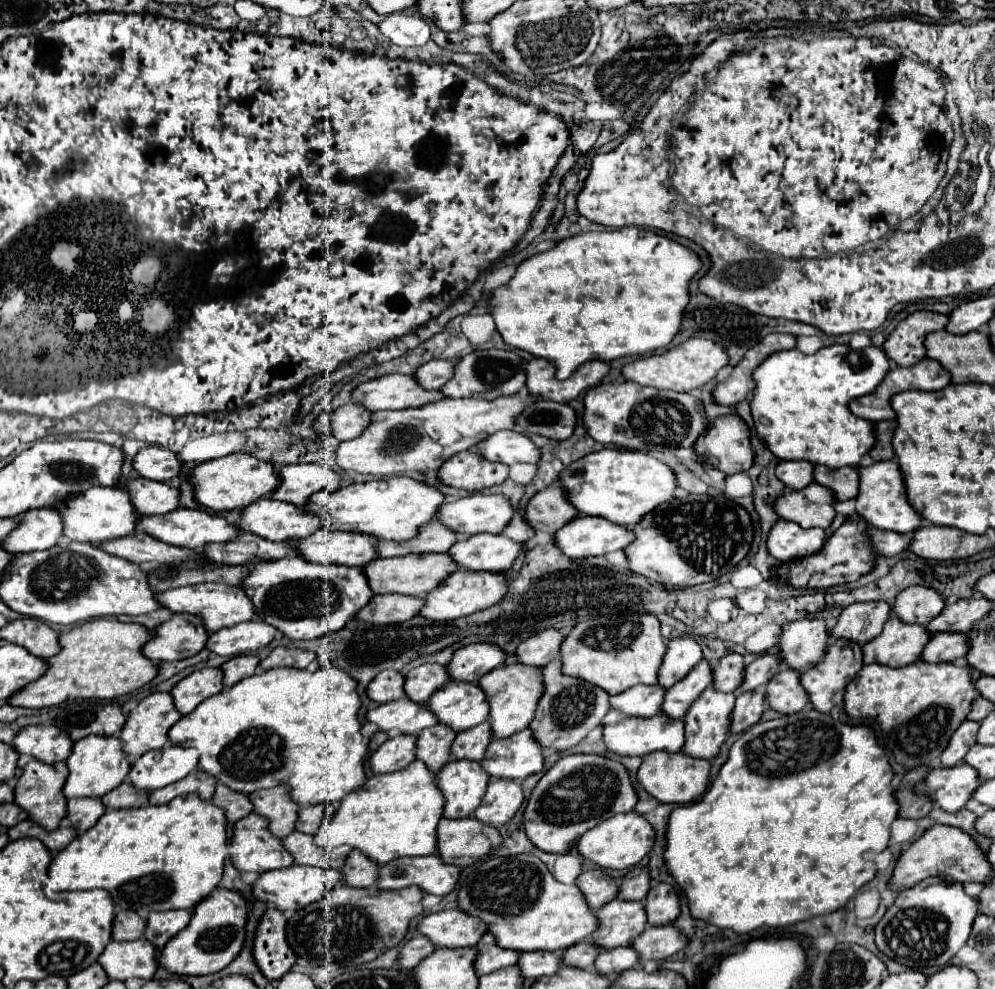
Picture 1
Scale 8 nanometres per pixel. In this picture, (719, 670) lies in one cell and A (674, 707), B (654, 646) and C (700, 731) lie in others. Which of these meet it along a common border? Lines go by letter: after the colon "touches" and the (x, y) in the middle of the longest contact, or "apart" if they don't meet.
A: touches (711, 676)
B: apart
C: touches (722, 691)

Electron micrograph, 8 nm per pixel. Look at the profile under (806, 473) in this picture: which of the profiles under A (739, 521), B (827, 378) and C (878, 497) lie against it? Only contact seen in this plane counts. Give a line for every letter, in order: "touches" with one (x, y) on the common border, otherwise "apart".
A: apart
B: touches (799, 459)
C: apart

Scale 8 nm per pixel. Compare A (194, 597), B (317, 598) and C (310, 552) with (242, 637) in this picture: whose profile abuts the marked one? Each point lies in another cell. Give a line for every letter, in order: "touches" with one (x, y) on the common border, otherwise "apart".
A: touches (233, 625)
B: touches (269, 624)
C: apart

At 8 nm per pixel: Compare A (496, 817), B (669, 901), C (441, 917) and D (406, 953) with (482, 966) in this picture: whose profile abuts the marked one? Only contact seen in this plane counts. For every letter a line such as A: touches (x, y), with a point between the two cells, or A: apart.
A: apart
B: apart
C: touches (479, 939)
D: apart

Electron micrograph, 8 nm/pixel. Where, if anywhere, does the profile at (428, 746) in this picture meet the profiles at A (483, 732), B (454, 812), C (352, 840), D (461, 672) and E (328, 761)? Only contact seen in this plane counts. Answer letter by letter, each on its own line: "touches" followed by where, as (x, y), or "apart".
A: touches (450, 746)
B: touches (442, 766)
C: touches (425, 765)
D: apart
E: apart

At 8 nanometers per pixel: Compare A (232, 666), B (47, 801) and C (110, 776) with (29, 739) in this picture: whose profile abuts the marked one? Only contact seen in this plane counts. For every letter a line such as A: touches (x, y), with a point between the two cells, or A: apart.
A: apart
B: touches (47, 763)
C: touches (70, 752)

